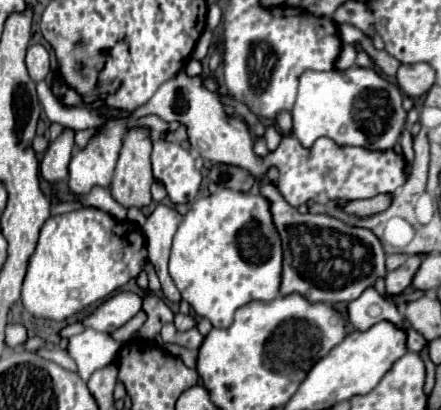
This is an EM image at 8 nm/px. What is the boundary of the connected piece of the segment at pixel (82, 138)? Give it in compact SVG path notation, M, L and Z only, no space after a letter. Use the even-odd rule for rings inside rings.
M82 128L82 130L72 130L72 132L74 132L74 144L78 150L84 150L90 138L96 134L94 128Z

